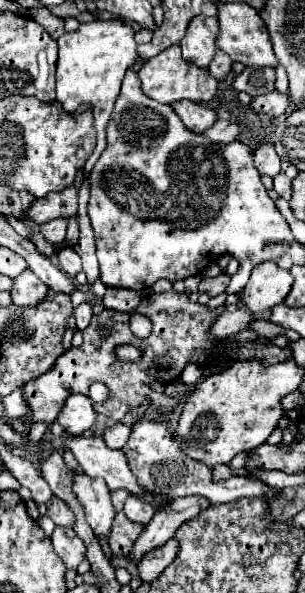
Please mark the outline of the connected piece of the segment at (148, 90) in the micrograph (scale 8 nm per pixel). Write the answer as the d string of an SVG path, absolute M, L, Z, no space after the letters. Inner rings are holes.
M170 46L164 52L160 52L158 56L146 60L138 72L138 78L142 82L142 92L148 98L158 100L162 104L174 104L184 98L192 100L192 102L208 102L214 98L216 88L218 88L218 82L210 76L210 72L206 68L198 68L198 66L182 60L178 46Z

